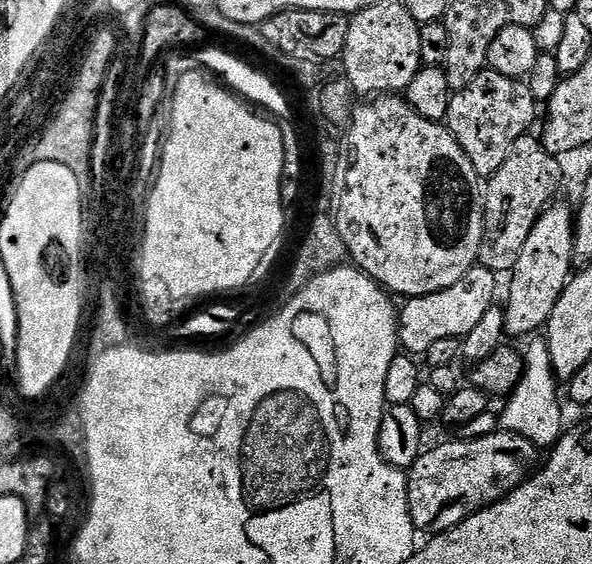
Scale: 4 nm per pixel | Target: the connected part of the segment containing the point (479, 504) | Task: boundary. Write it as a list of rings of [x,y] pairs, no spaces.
[[[505,431],[478,439],[444,441],[422,452],[408,473],[408,498],[417,530],[429,529],[432,535],[447,533],[467,517],[496,504],[528,480],[537,468],[536,454],[538,449],[532,442]]]

